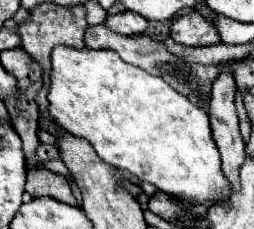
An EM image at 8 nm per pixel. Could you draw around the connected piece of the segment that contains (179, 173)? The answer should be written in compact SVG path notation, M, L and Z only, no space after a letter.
M55 47L51 53L51 65L51 87L47 97L51 117L55 117L61 129L67 129L75 137L87 139L105 163L125 169L137 175L141 181L151 183L163 193L191 205L229 201L231 183L221 169L221 157L211 135L209 115L201 107L177 93L159 75L151 75L137 65L125 63L115 51L91 51L87 47L79 51L71 47Z

